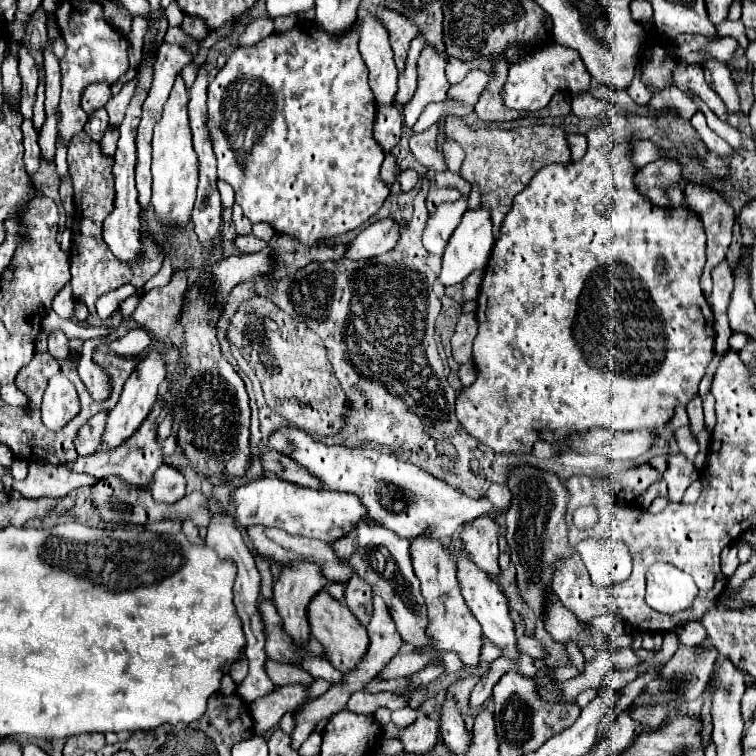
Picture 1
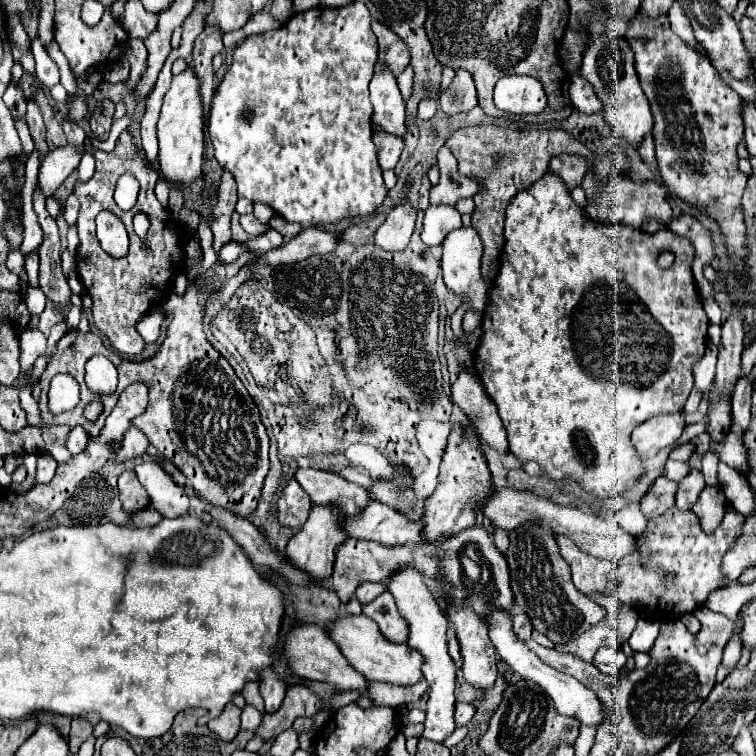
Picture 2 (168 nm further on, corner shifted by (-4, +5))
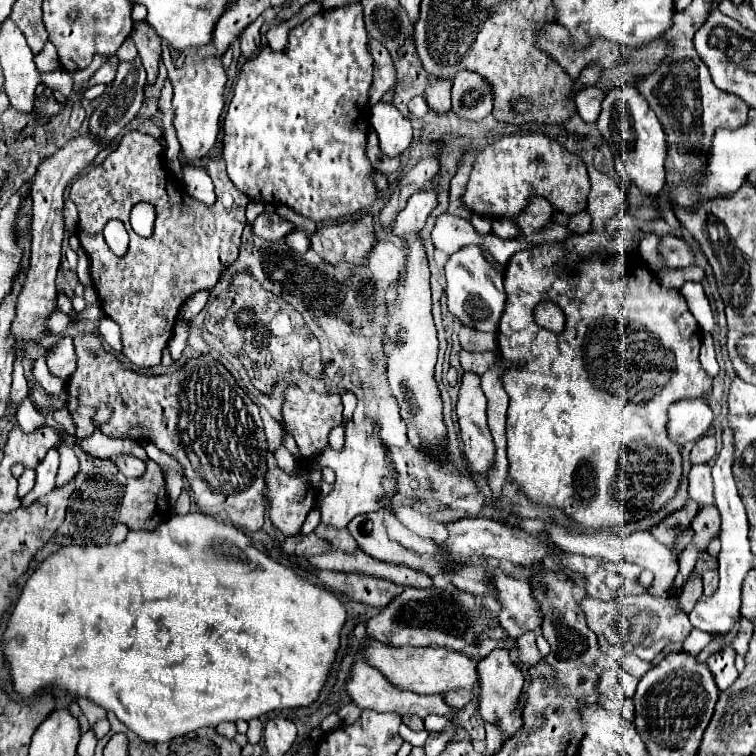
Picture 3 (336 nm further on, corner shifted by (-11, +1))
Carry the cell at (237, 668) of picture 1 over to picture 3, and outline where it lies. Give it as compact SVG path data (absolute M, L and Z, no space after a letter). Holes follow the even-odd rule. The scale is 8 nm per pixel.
M251 719L249 721L249 731L247 731L247 737L249 737L249 743L259 743L261 741L261 735L263 735L263 723L261 719Z

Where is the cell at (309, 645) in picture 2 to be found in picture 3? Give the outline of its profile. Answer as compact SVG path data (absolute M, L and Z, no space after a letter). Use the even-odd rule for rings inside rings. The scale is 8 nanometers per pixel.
M365 661L353 663L353 667L351 667L351 671L349 671L349 677L347 677L347 681L345 681L345 689L347 689L347 695L351 697L351 701L353 701L355 705L359 705L361 709L377 711L377 713L397 713L397 715L413 713L413 715L419 715L421 719L425 719L425 717L431 715L431 713L435 713L435 715L445 715L445 717L451 717L451 715L453 715L453 709L443 701L441 695L419 695L419 693L413 693L413 691L397 689L397 687L391 685L377 669L373 669L373 667L367 665Z

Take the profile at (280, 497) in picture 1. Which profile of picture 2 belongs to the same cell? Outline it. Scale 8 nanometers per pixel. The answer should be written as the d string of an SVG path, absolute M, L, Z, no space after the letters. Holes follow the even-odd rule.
M378 501L368 505L356 517L348 519L348 537L376 541L388 547L406 545L410 541L422 545L426 541L422 529L422 519L416 521L412 517L406 517L400 511Z

